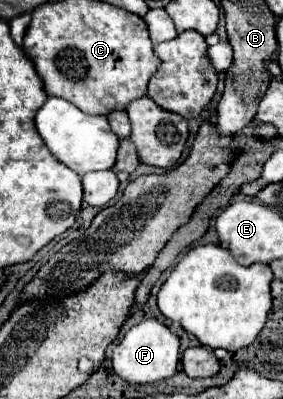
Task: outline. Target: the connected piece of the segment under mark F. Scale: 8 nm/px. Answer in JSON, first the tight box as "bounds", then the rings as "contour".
{"bounds":[112,319,180,383],"contour":[[[144,319],[142,323],[134,325],[124,339],[116,345],[112,355],[112,367],[116,375],[126,379],[128,383],[154,383],[168,379],[176,373],[180,363],[180,341],[178,335],[172,333],[164,323],[158,319]]]}

